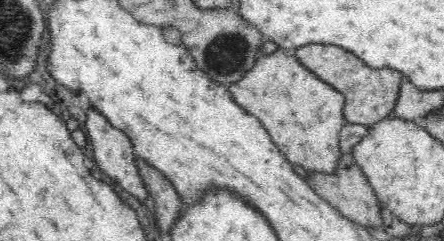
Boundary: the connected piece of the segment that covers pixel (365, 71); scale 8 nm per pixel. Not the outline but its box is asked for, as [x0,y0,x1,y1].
[294,44,405,127]

